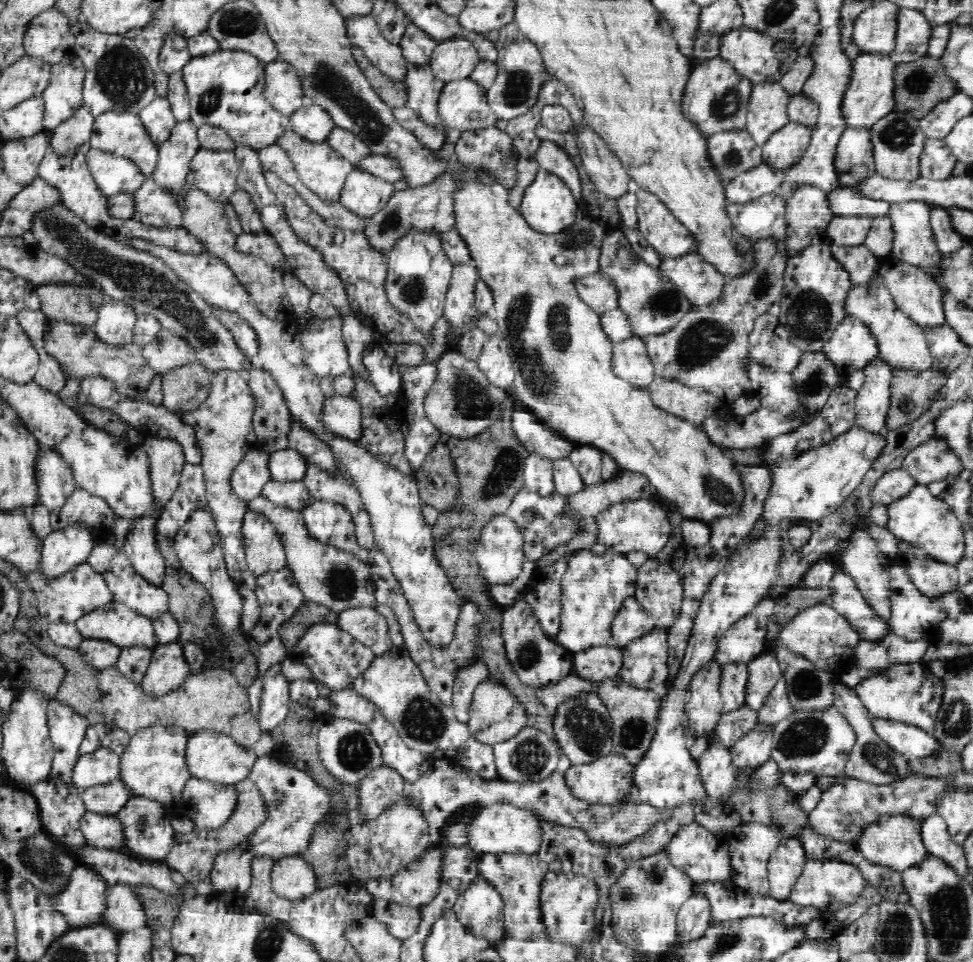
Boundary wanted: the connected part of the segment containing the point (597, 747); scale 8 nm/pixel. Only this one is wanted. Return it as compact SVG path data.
M584 690L553 710L551 735L558 743L560 753L566 754L572 765L589 764L613 752L610 724L610 715L596 691Z

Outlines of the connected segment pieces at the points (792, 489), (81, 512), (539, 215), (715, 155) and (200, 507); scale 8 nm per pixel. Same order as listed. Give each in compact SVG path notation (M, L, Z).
M854 425L832 442L805 452L793 463L782 463L773 474L772 496L763 515L773 522L778 518L794 518L798 523L805 522L806 518L816 520L836 512L887 446L886 432L872 433L869 429Z
M80 487L67 498L66 504L58 512L49 513L50 532L62 530L67 526L82 525L88 529L92 548L110 545L124 550L126 539L129 539L137 527L135 522L136 519L118 516L103 496L92 494Z
M539 170L535 177L536 180L526 188L523 194L519 211L536 233L560 234L568 230L576 220L576 213L579 212L578 202L572 196L572 191L558 177L542 170Z
M747 129L706 138L706 156L724 187L736 176L763 164L762 147Z
M184 460L178 488L163 506L155 530L174 537L191 519L192 513L198 511L209 512L203 468L201 462Z

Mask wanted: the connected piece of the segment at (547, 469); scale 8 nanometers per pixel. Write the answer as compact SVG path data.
M529 453L523 466L525 486L542 496L553 492L553 460Z

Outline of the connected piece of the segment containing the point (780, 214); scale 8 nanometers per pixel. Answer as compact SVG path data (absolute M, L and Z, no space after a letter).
M778 192L772 194L765 194L755 201L747 202L746 204L732 204L726 202L724 204L724 217L728 217L732 227L737 233L749 240L758 240L766 238L766 236L777 236L782 239L784 230L786 229L785 209L787 203L782 201L782 197Z

